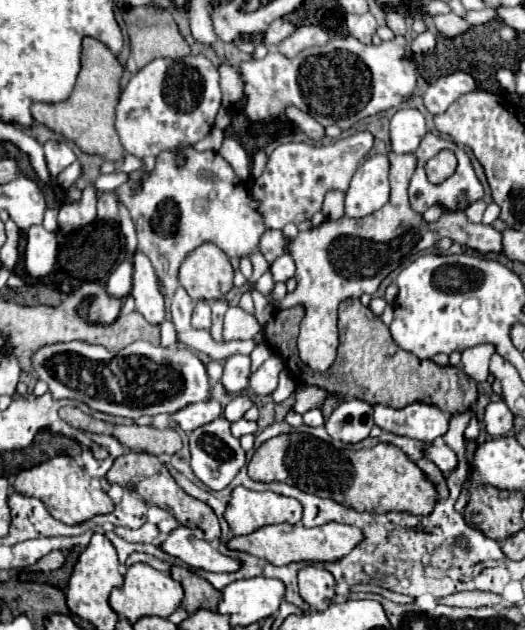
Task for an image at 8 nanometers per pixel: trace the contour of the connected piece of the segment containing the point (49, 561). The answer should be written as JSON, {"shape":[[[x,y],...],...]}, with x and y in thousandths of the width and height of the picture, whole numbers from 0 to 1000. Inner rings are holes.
{"shape":[[[99,875],[91,881],[84,881],[76,890],[69,890],[65,906],[107,906],[122,897],[122,881],[114,875]]]}

